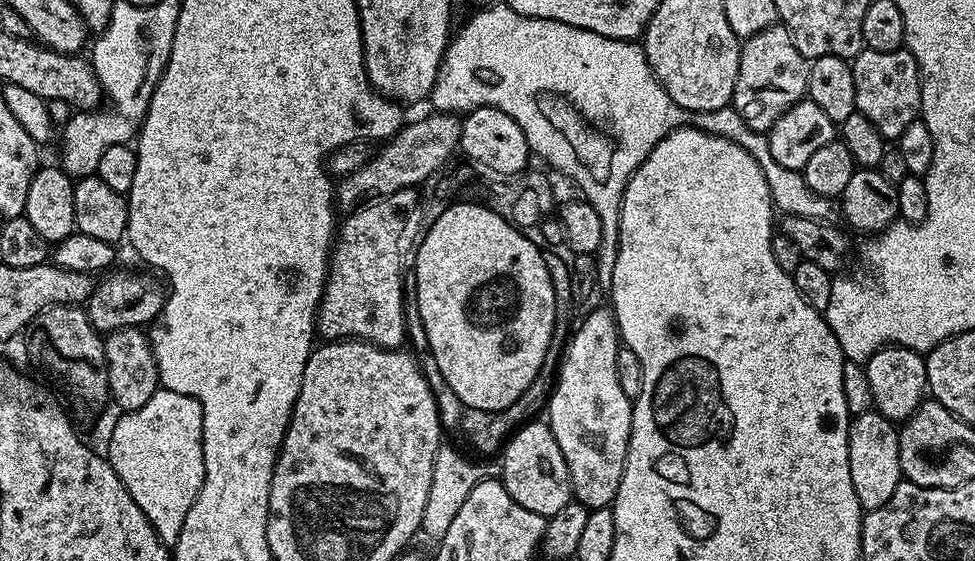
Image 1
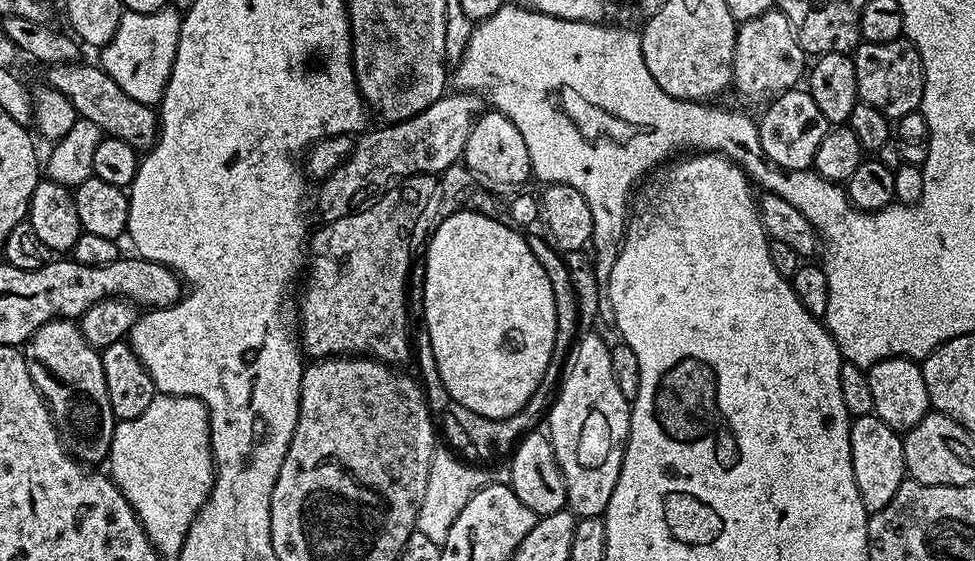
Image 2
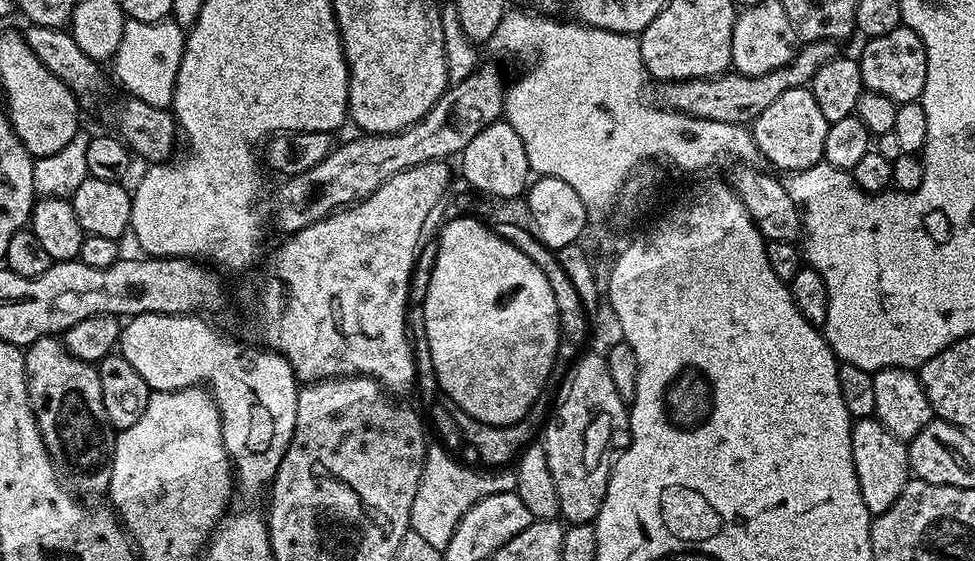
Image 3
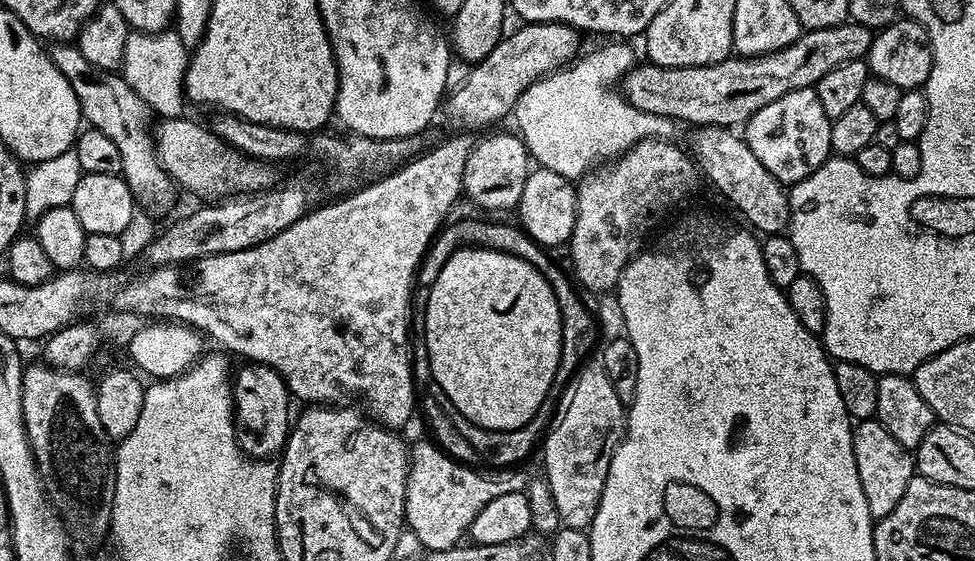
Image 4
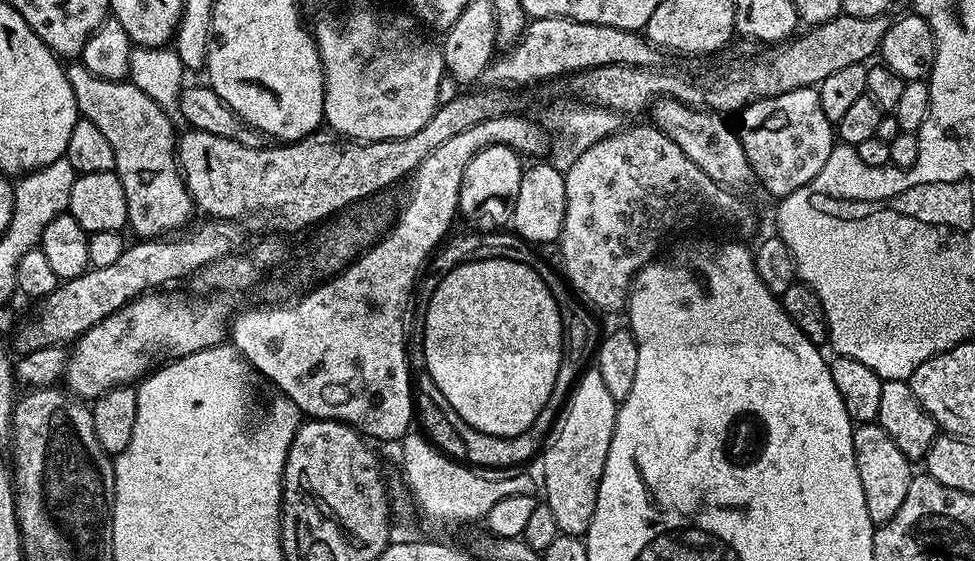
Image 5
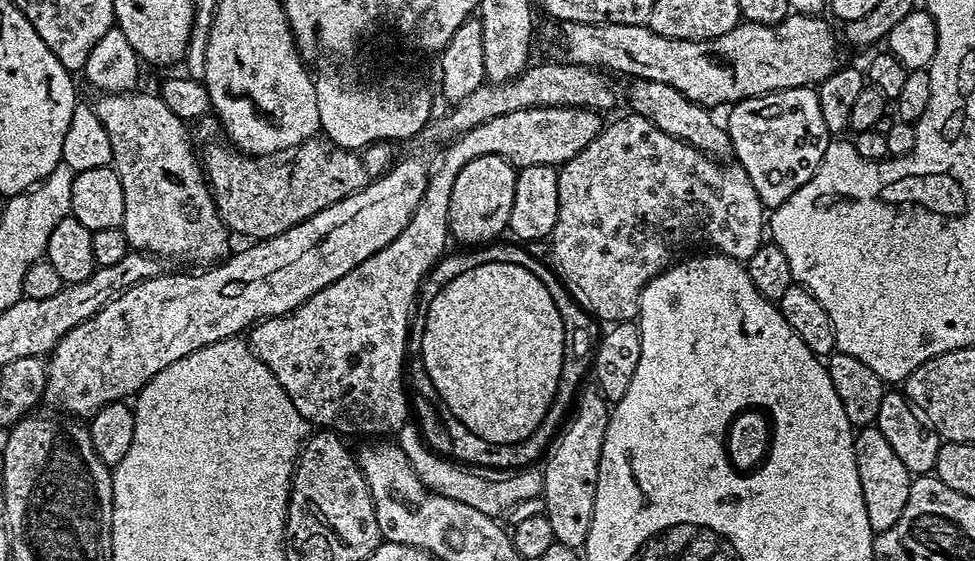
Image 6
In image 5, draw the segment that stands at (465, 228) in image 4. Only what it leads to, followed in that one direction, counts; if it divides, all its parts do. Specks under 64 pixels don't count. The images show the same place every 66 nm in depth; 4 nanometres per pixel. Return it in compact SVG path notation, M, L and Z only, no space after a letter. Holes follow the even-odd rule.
M472 230L476 232L460 232L449 235L447 239L441 243L436 249L435 256L456 256L456 260L452 260L452 268L462 266L466 262L478 262L479 260L513 260L514 262L522 262L526 266L533 268L545 282L548 287L553 289L556 294L556 301L560 306L560 317L563 318L563 334L565 346L563 348L562 362L559 364L559 370L564 372L564 368L568 368L568 372L572 372L576 378L581 373L581 366L586 358L591 357L596 346L596 337L594 338L594 330L596 322L592 318L593 313L581 303L577 301L570 302L570 292L565 281L559 271L556 272L539 256L537 249L529 244L527 240L523 240L511 230Z

